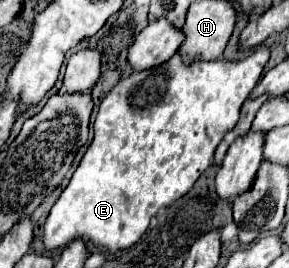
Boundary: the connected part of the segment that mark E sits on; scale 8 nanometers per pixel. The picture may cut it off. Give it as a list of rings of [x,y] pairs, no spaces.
[[[258,48],[238,62],[212,60],[186,66],[182,64],[180,54],[174,54],[158,68],[132,72],[128,78],[120,80],[102,100],[94,122],[94,140],[44,222],[44,250],[52,252],[64,248],[72,240],[90,240],[96,248],[106,252],[134,246],[146,232],[150,218],[156,216],[160,208],[182,198],[210,166],[216,146],[226,132],[236,126],[240,108],[258,84],[268,56],[268,48]]]

